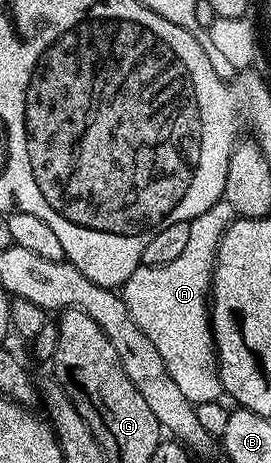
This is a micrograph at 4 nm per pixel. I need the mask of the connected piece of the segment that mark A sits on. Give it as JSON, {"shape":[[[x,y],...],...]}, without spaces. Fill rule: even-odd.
{"shape":[[[223,200],[216,202],[189,223],[191,236],[176,260],[162,266],[137,266],[123,287],[131,320],[135,320],[135,324],[139,324],[151,339],[151,344],[155,344],[179,392],[194,404],[216,402],[223,394],[217,371],[217,348],[213,345],[211,291],[219,244],[236,217],[238,215],[231,204]]]}

